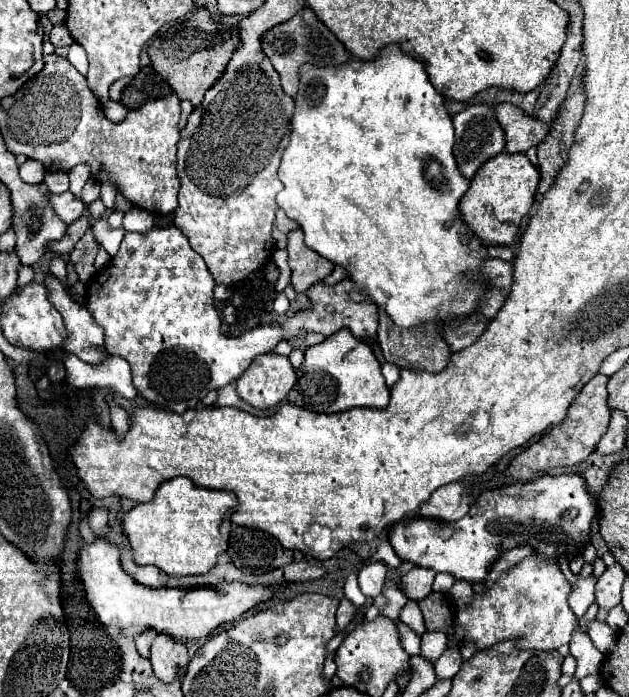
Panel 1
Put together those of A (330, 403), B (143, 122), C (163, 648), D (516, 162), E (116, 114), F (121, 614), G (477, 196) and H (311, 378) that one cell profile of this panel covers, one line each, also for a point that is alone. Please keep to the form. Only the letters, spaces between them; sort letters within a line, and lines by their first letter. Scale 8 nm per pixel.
A H
B
C
D G
E
F

